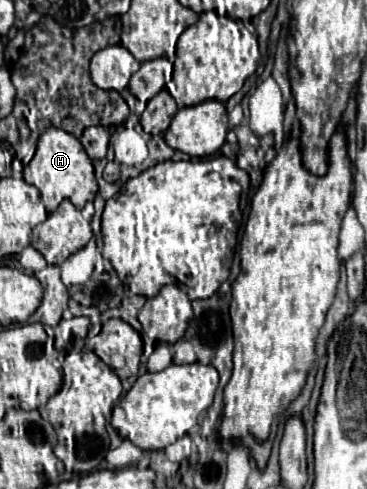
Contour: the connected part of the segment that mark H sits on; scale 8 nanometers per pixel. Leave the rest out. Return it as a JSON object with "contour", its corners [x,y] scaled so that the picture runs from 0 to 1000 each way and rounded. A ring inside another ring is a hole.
{"contour":[[[131,262],[104,282],[98,315],[82,327],[82,335],[65,344],[65,368],[109,389],[114,413],[131,434],[147,434],[174,405],[185,405],[213,429],[223,429],[229,417],[256,409],[267,393],[267,376],[256,364],[256,339],[240,315],[229,311],[218,286],[163,262]]]}

